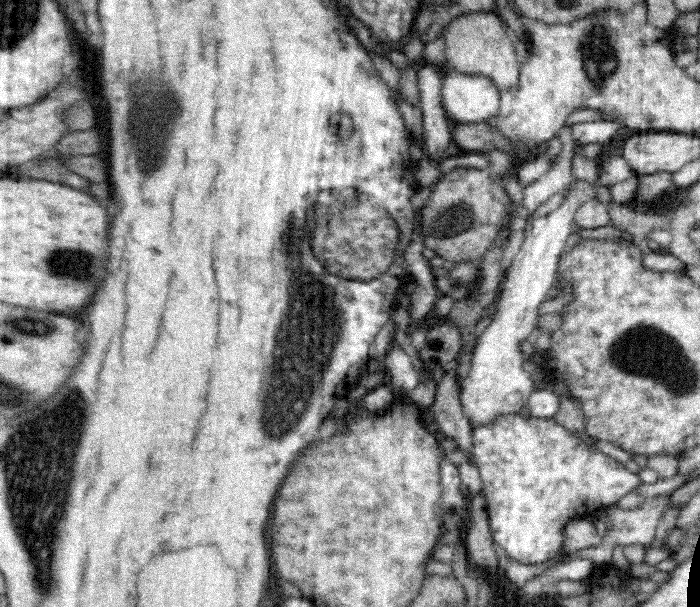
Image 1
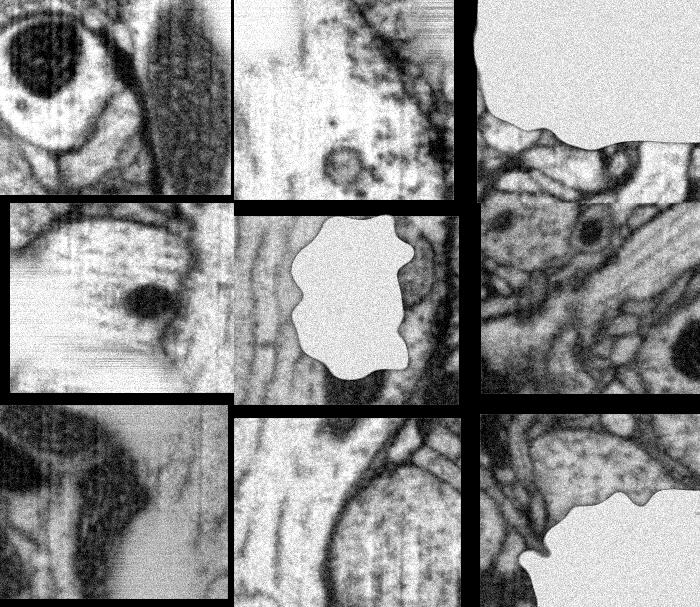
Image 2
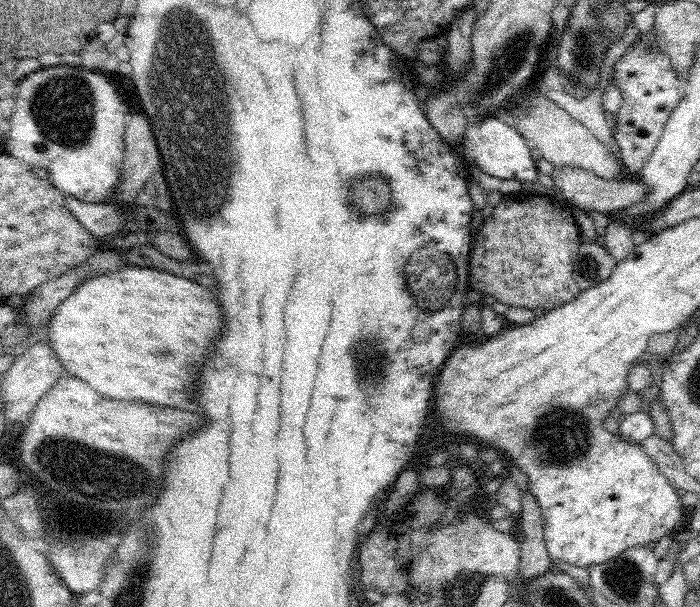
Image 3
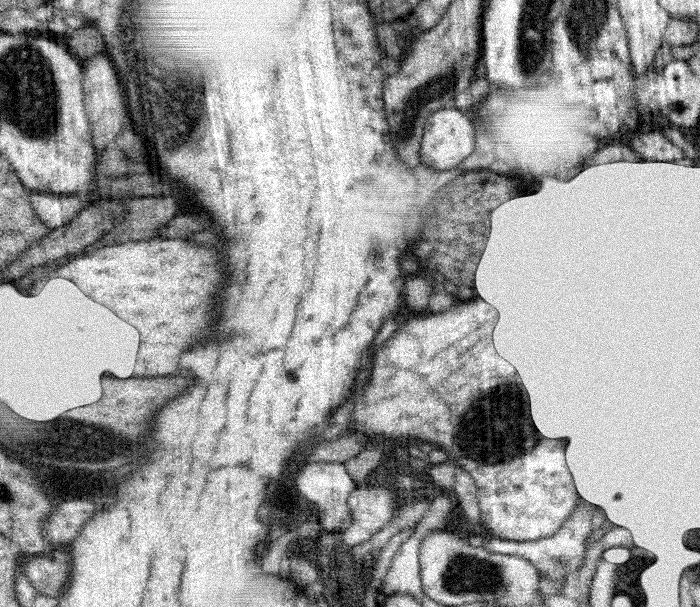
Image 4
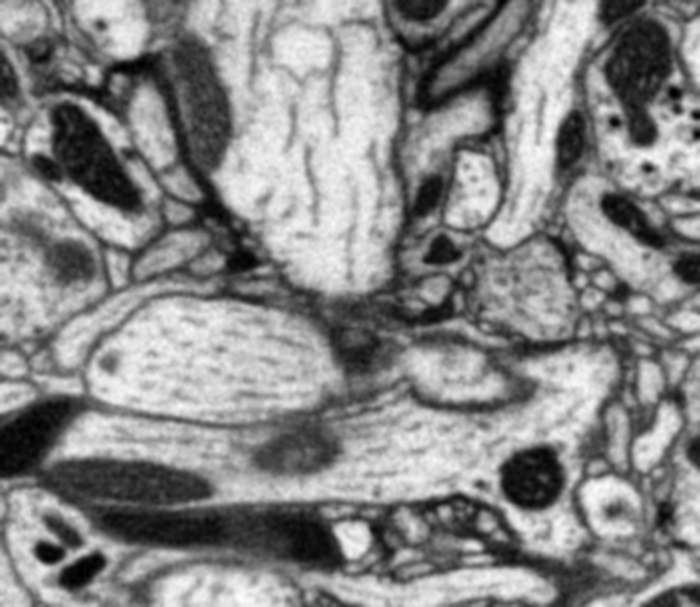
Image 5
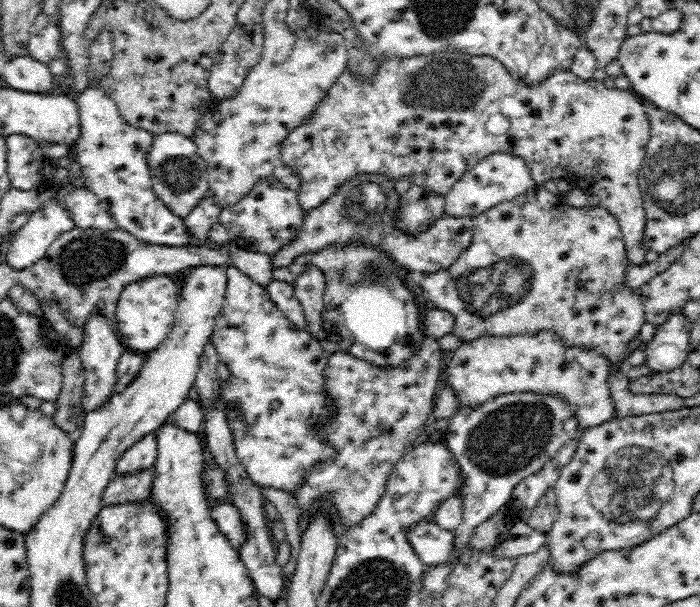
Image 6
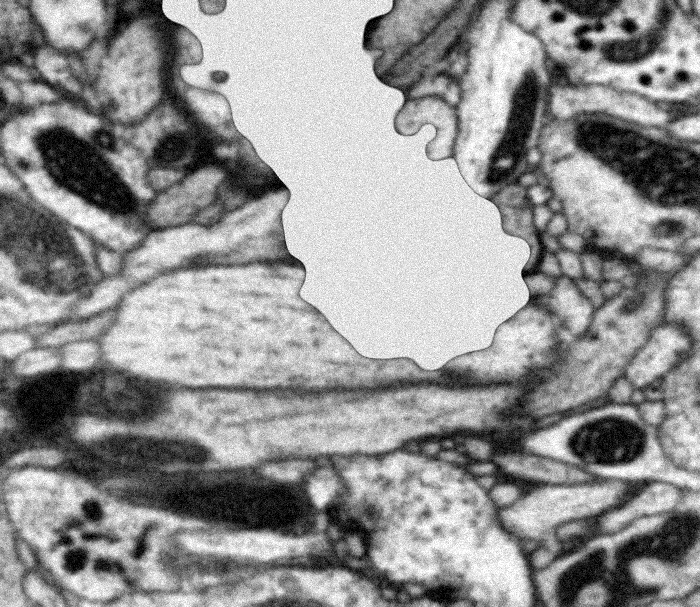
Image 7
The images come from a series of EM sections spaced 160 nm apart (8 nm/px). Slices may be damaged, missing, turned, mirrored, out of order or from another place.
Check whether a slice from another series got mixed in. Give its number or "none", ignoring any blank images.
6

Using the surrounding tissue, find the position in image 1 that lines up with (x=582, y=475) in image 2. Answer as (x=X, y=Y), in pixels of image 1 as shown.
(x=511, y=457)

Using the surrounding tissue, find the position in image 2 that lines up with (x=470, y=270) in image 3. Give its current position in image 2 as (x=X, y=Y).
(x=440, y=268)

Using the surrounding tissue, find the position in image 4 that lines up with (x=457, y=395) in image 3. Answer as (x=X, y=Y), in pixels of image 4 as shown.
(x=407, y=365)

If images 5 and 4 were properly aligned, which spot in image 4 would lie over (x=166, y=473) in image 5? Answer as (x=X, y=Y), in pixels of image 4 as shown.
(x=126, y=436)

